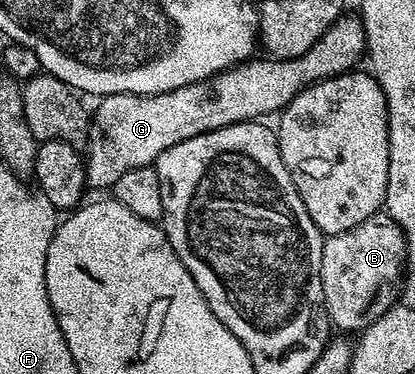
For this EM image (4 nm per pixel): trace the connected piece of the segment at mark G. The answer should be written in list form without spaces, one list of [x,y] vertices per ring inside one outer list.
[[[342,17],[307,49],[305,55],[298,59],[265,59],[250,58],[236,67],[228,67],[227,70],[219,72],[218,75],[207,77],[203,81],[195,81],[191,85],[183,85],[179,89],[171,89],[167,93],[158,95],[106,95],[100,100],[101,103],[92,112],[89,133],[89,143],[83,155],[85,165],[85,181],[90,188],[105,187],[112,189],[115,181],[123,177],[131,169],[140,167],[151,167],[156,164],[157,159],[171,145],[179,145],[179,141],[187,141],[191,137],[199,137],[199,133],[211,133],[215,129],[223,129],[227,125],[236,123],[247,123],[260,120],[261,115],[280,113],[285,106],[298,95],[303,88],[310,87],[313,83],[319,83],[322,79],[330,79],[336,75],[344,75],[345,72],[354,70],[357,63],[366,54],[365,26],[360,18]]]

